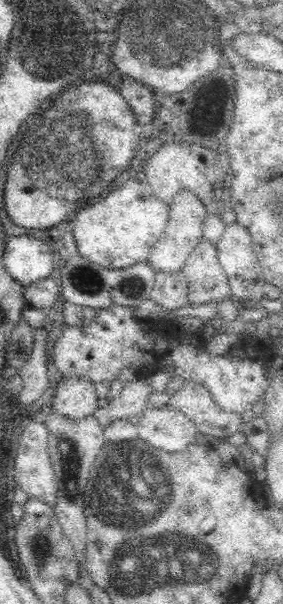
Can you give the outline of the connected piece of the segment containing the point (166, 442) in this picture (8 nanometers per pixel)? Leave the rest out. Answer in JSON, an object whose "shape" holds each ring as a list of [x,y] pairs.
{"shape":[[[171,399],[164,406],[150,405],[138,416],[137,433],[156,448],[181,451],[196,443],[198,425]]]}

